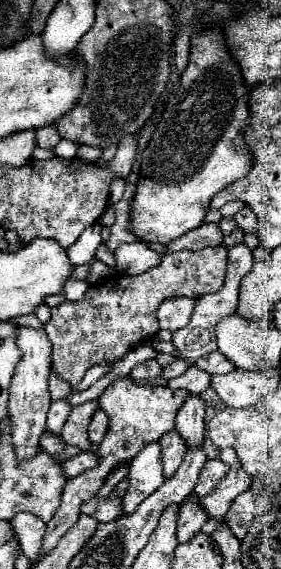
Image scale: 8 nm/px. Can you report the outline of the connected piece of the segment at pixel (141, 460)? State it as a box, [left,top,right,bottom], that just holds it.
[122,441,166,513]

